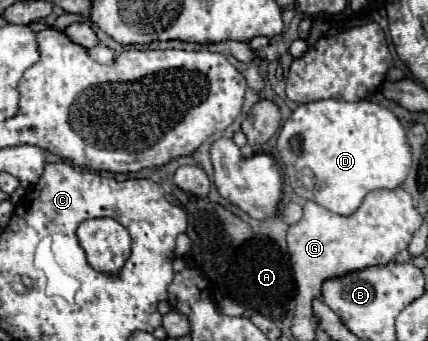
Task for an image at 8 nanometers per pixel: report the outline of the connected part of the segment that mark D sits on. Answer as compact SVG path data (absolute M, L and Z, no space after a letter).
M324 99L298 105L284 123L276 149L286 167L286 177L290 179L294 193L308 201L316 201L318 205L338 215L352 215L370 191L400 187L406 181L412 165L412 147L408 143L404 125L392 111L372 101L348 103Z

